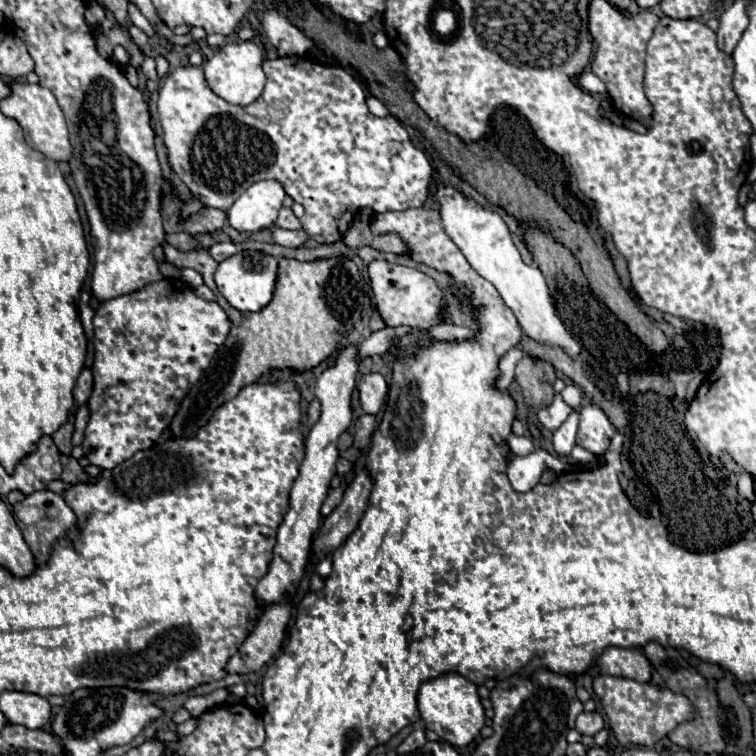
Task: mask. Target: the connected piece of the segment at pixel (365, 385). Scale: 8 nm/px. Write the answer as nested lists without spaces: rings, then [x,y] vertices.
[[[364,374],[358,380],[358,392],[360,392],[360,404],[364,412],[378,414],[378,410],[382,408],[386,400],[388,384],[382,374]]]

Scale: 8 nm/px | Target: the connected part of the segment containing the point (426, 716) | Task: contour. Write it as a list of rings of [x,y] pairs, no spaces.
[[[444,672],[432,680],[422,682],[418,690],[418,712],[428,730],[434,730],[442,740],[452,746],[464,748],[468,746],[484,726],[484,708],[480,704],[480,696],[476,684],[466,680],[456,672]]]

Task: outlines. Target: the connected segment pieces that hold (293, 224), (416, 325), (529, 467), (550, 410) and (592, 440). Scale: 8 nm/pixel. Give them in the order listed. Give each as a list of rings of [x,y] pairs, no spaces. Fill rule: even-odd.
[[[282,208],[280,214],[278,214],[278,220],[276,220],[276,226],[280,228],[286,228],[286,230],[300,230],[300,220],[294,216],[294,212],[290,208]]]
[[[374,260],[368,264],[368,276],[370,284],[376,296],[378,312],[386,326],[400,326],[406,324],[414,330],[424,330],[428,326],[440,324],[442,314],[442,290],[436,286],[436,282],[426,276],[424,272],[400,264],[390,264],[386,260]]]
[[[538,448],[536,452],[532,452],[528,456],[512,458],[508,462],[506,474],[508,474],[508,480],[516,492],[528,492],[540,482],[540,476],[546,468],[554,470],[556,474],[562,474],[568,470],[568,464],[560,462],[558,458],[554,458],[546,450]]]
[[[554,394],[552,404],[546,406],[546,408],[542,408],[542,410],[538,412],[538,422],[540,422],[540,426],[542,426],[544,430],[554,432],[554,430],[568,418],[570,412],[572,412],[572,408],[562,400],[562,396],[560,396],[560,394]]]
[[[588,404],[580,410],[580,426],[576,434],[578,446],[590,450],[596,456],[602,456],[608,450],[614,432],[616,428],[610,424],[606,414],[598,410],[598,406]]]

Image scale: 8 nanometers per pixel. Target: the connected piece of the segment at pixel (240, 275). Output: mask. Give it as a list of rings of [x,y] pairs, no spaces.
[[[238,252],[224,262],[218,264],[218,270],[214,274],[216,286],[220,294],[240,312],[258,312],[262,310],[272,294],[274,294],[274,284],[276,284],[276,272],[278,272],[278,262],[276,258],[262,254],[262,252]]]

